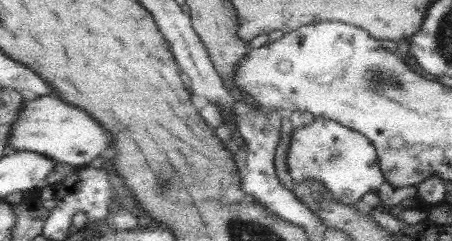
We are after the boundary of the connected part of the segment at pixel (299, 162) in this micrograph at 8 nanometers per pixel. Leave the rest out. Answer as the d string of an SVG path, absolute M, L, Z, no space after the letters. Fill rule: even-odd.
M316 118L308 125L293 129L286 151L286 166L294 183L301 183L310 179L318 181L342 204L352 205L360 201L361 196L366 192L373 192L384 204L396 205L400 204L402 200L412 200L414 202L413 208L426 211L436 205L436 203L429 204L423 201L416 193L416 186L396 187L386 182L377 163L375 148L368 142L368 139L358 131L352 130L339 122L334 122L330 118Z

